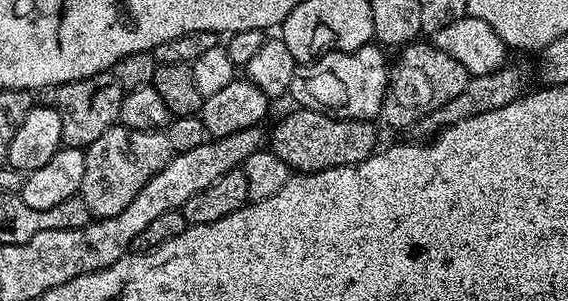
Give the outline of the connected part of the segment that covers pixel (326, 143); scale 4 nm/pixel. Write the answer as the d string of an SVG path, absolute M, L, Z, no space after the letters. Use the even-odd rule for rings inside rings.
M293 109L273 131L270 131L270 149L293 172L325 171L335 167L353 167L366 161L378 150L376 123L369 120L336 119L318 111Z

